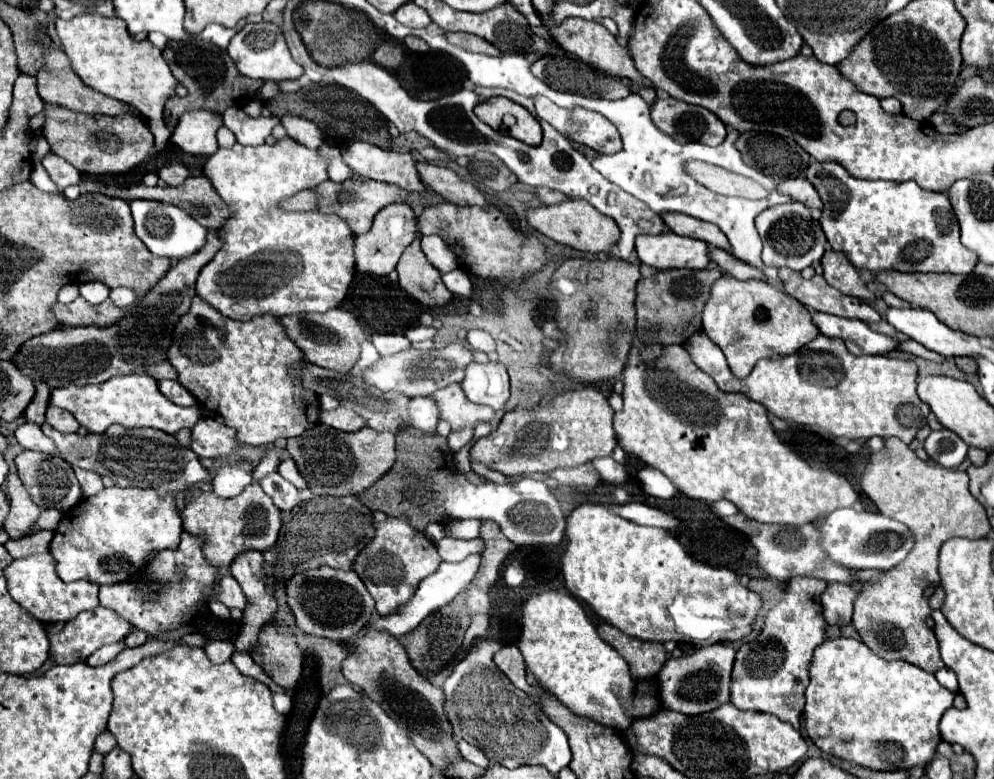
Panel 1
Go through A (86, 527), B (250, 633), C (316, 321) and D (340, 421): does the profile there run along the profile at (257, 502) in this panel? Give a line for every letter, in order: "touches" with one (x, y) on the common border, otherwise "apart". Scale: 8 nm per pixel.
A: touches (181, 522)
B: touches (242, 553)
C: apart
D: apart

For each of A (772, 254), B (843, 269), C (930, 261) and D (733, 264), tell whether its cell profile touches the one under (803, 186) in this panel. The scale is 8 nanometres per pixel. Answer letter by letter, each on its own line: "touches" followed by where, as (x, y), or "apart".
A: touches (803, 204)
B: apart
C: touches (815, 190)
D: apart

